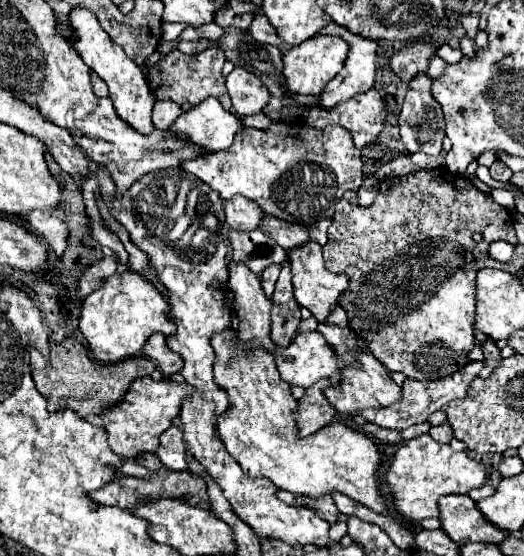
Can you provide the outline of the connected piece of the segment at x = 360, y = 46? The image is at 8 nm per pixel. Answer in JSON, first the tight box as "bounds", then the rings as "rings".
{"bounds":[317,22,377,108],"rings":[[[331,22],[327,24],[323,30],[320,30],[319,35],[341,36],[347,44],[349,44],[349,56],[345,60],[345,68],[341,70],[341,74],[337,74],[333,80],[329,80],[329,84],[325,86],[325,92],[321,92],[317,98],[317,106],[319,108],[333,108],[339,102],[345,102],[349,98],[353,98],[359,92],[367,92],[369,88],[373,88],[375,82],[375,72],[377,72],[377,42],[355,36],[353,32],[349,32],[347,28]]]}

